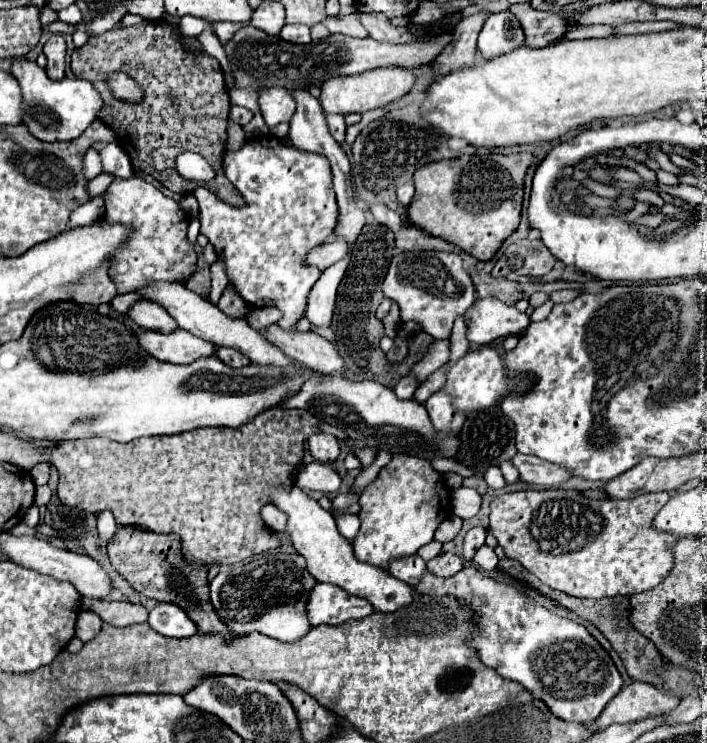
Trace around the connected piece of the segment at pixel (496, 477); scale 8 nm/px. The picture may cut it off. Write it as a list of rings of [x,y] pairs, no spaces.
[[[491,468],[491,470],[487,470],[487,474],[485,474],[485,482],[487,482],[487,486],[493,488],[493,490],[499,490],[499,488],[505,486],[505,480],[503,480],[499,468]]]

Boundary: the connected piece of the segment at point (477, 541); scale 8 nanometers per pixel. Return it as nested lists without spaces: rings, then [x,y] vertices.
[[[471,528],[467,534],[465,534],[465,540],[463,540],[463,556],[465,560],[471,560],[475,550],[481,548],[485,544],[485,534],[487,530],[485,528]]]

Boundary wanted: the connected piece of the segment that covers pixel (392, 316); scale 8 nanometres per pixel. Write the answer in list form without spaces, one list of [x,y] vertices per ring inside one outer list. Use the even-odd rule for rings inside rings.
[[[393,301],[389,314],[382,320],[385,335],[393,339],[398,332],[400,322],[399,306]]]

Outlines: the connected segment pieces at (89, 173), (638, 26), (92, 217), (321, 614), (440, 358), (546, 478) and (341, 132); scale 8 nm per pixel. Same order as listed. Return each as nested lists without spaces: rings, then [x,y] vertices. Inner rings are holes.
[[[89,148],[85,158],[83,158],[83,174],[87,180],[93,180],[95,176],[101,174],[101,168],[99,168],[99,152]]]
[[[672,21],[632,22],[615,27],[615,31],[622,35],[647,34],[669,31],[682,26]]]
[[[103,196],[93,198],[93,200],[85,202],[83,206],[79,206],[79,208],[71,214],[69,224],[67,224],[67,230],[81,228],[81,226],[89,226],[89,224],[97,222],[101,216],[103,216]]]
[[[317,584],[309,598],[307,616],[311,626],[319,626],[319,624],[335,626],[351,618],[365,618],[373,610],[375,608],[367,600],[359,596],[351,596],[349,592],[341,590],[335,584]]]
[[[433,340],[433,344],[427,350],[427,354],[411,368],[409,374],[415,376],[415,380],[419,380],[419,384],[425,382],[429,374],[439,370],[443,364],[447,364],[449,354],[451,354],[449,340]]]
[[[515,454],[515,458],[511,462],[519,470],[519,480],[525,484],[553,486],[553,484],[561,484],[563,480],[567,480],[571,476],[571,474],[567,474],[567,470],[559,470],[557,466],[551,466],[549,462],[543,462],[535,456]]]
[[[325,114],[325,120],[327,120],[327,128],[329,128],[331,136],[339,144],[343,144],[343,140],[345,140],[345,120],[343,120],[343,116],[339,116],[339,114]]]

